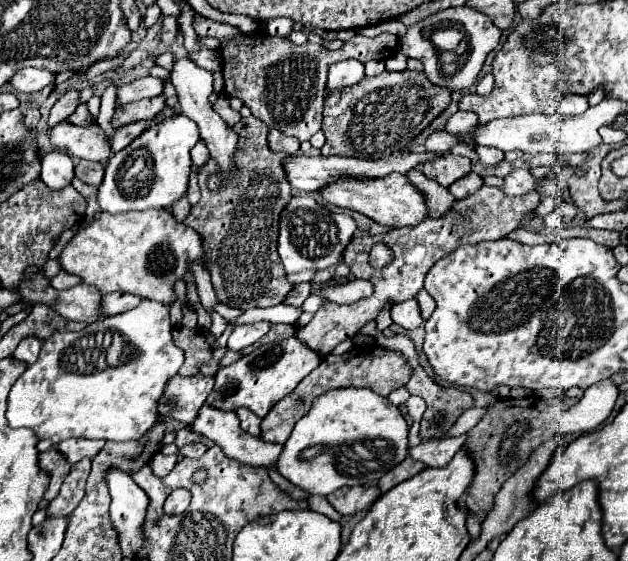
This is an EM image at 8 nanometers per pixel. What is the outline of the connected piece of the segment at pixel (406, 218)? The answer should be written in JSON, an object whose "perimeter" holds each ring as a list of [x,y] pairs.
{"perimeter":[[[390,173],[386,177],[376,179],[356,179],[356,177],[340,177],[338,181],[332,181],[330,185],[322,187],[318,195],[334,207],[352,209],[358,211],[370,219],[374,219],[380,225],[386,227],[406,227],[406,225],[418,225],[426,215],[426,203],[422,193],[406,179],[406,175]]]}

